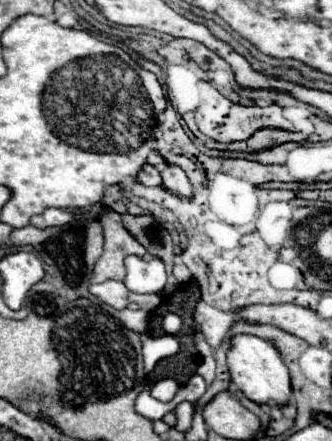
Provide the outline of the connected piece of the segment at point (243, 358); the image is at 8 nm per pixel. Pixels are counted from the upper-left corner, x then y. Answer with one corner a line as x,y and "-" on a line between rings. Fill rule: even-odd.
233,335
231,337
231,347
227,351
227,365
229,365
229,373
231,373
231,381
233,385
243,391
245,397
249,397
251,401
265,405
269,399
277,401
279,405
285,405
289,399
289,371
279,355
279,351
275,349
275,345
271,345
269,341
255,337
255,335

